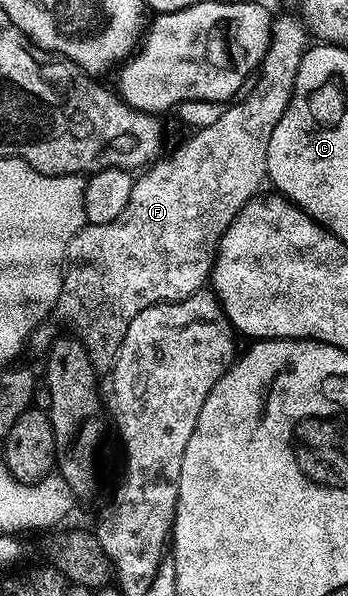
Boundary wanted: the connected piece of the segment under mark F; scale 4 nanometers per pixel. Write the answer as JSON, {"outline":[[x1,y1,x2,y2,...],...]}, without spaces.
{"outline":[[294,16,281,17,272,22,269,26,269,46,265,52,265,58,259,66,259,74,261,78,248,86,249,94,242,101,234,100,228,107,222,108,219,119,215,119,215,123,211,123,211,127,203,127,196,130,170,157,162,156,160,159,152,162,133,182,129,197,125,201,123,211,119,211,119,215,115,215,115,219,111,219,109,223,99,223,91,225,86,223,84,227,71,239,69,251,67,254,67,264,63,269,61,278,61,294,57,300,56,316,59,315,67,324,70,325,72,336,80,341,81,345,87,351,87,355,91,359,93,368,98,371,108,371,113,366,115,355,119,351,119,347,123,343,123,335,127,335,127,323,131,323,131,319,135,319,135,315,139,315,139,311,143,311,152,305,160,305,163,301,182,301,187,299,193,293,200,293,206,288,207,282,210,280,213,272,213,258,217,254,217,244,221,242,221,237,225,233,225,228,230,224,233,216,251,200,258,196,257,189,267,181,267,143,271,143,271,131,275,131,275,123,279,123,279,119,283,119,283,111,287,111,287,103,289,97,293,93,295,87,295,75,299,75,299,63,303,59,307,48,307,31]]}

